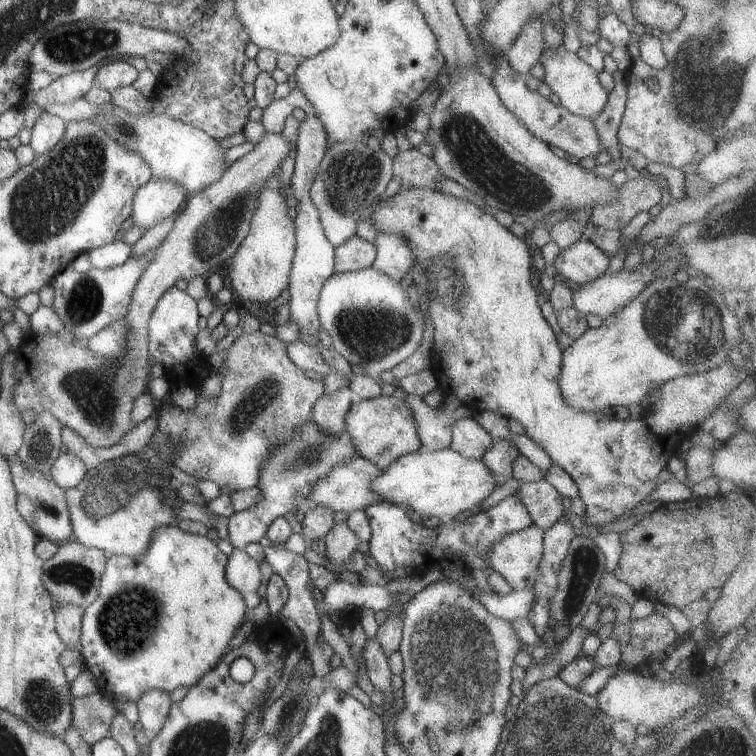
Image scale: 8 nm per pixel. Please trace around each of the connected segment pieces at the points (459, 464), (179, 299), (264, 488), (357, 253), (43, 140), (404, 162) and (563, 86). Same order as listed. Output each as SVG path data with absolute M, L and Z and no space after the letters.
M448 447L447 449L430 452L418 450L399 456L392 461L392 464L388 465L388 468L383 469L380 476L372 480L369 487L377 495L380 495L384 502L396 504L396 506L406 510L414 510L421 516L436 516L436 518L445 520L456 516L459 512L464 512L474 506L480 506L485 498L500 485L495 479L495 474L491 473L481 460L467 459Z
M174 285L159 298L148 321L148 348L152 362L160 362L164 366L164 374L173 386L188 383L199 388L204 380L201 377L202 372L210 372L207 357L199 352L195 343L198 318L198 307L194 298Z
M313 420L306 421L296 429L287 445L278 447L263 464L257 484L262 493L261 500L250 508L236 511L229 517L228 536L233 548L243 550L247 544L258 543L276 518L296 506L301 508L307 505L307 496L313 484L319 478L324 478L336 463L358 456L355 445L346 434L334 438L320 432Z
M358 235L335 247L334 270L336 273L359 271L373 266L377 248Z
M45 110L42 111L34 128L32 128L31 140L29 142L32 150L35 150L38 156L48 152L60 142L66 125L67 122L61 117L52 115Z
M416 148L409 151L399 152L393 159L393 174L401 180L402 187L422 187L423 189L436 189L440 191L437 186L437 180L443 176L435 163L435 160L428 155L423 155Z
M560 45L556 48L544 51L540 62L545 68L544 82L547 82L552 93L556 94L570 112L578 116L594 118L600 114L608 100L609 92L600 84L599 73L589 64L586 64L577 53L568 51Z

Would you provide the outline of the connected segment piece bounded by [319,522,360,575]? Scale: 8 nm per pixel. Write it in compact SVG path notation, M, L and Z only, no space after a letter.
M344 523L334 524L329 533L322 539L320 549L336 568L336 574L340 575L346 570L346 563L354 550L357 550L359 538Z

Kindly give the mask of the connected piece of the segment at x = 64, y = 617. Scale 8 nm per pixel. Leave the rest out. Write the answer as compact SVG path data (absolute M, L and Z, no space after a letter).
M62 605L55 609L55 629L65 644L81 654L81 622L84 609L78 605Z

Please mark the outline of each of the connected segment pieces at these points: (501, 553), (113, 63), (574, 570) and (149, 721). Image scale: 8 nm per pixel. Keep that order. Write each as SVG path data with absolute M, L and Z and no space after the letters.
M536 523L529 524L526 528L508 533L499 541L491 544L487 566L489 571L502 575L514 591L532 591L539 575L539 564L543 555L543 536L546 530Z
M113 58L104 62L95 76L94 85L107 91L127 87L139 77L139 70L130 63Z
M575 536L570 543L568 552L562 561L557 579L556 594L550 601L550 621L552 619L562 624L572 626L571 630L584 618L589 611L590 605L597 597L602 575L605 573L605 552L590 537Z
M147 690L136 702L139 710L139 720L143 730L154 736L166 722L172 701L170 693L158 690Z

